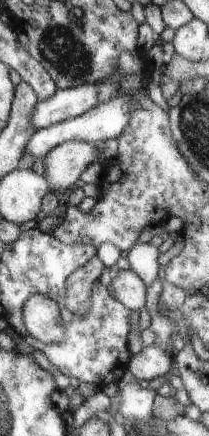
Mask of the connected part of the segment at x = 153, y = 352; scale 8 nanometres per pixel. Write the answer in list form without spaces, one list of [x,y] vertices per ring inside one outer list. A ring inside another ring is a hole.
[[[151,344],[149,347],[144,347],[140,353],[131,356],[127,374],[132,375],[138,381],[142,379],[151,381],[169,373],[172,361],[173,353]]]

